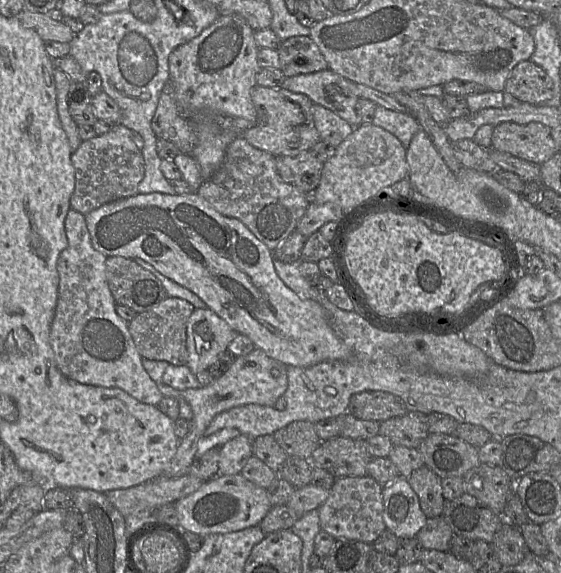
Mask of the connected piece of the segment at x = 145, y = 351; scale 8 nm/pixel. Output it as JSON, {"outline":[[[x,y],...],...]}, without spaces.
{"outline":[[[167,296],[151,309],[138,313],[129,323],[128,329],[137,351],[142,358],[166,361],[176,366],[187,364],[187,322],[195,307],[188,301]]]}

